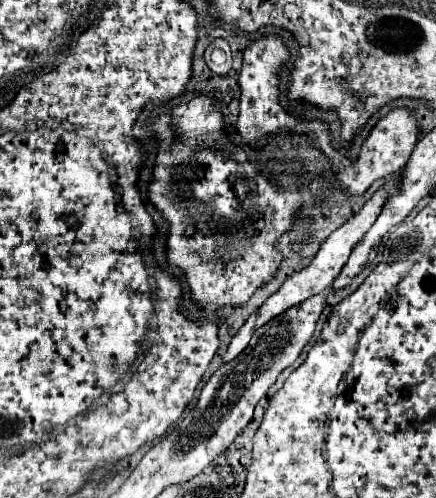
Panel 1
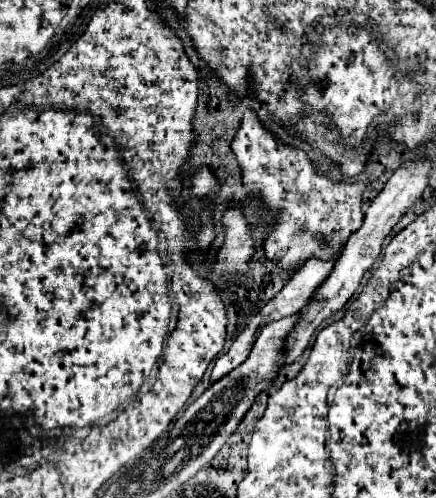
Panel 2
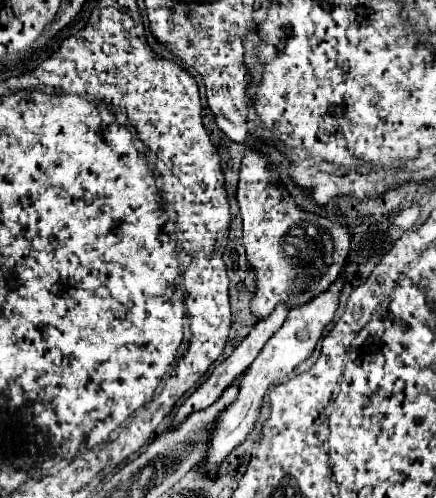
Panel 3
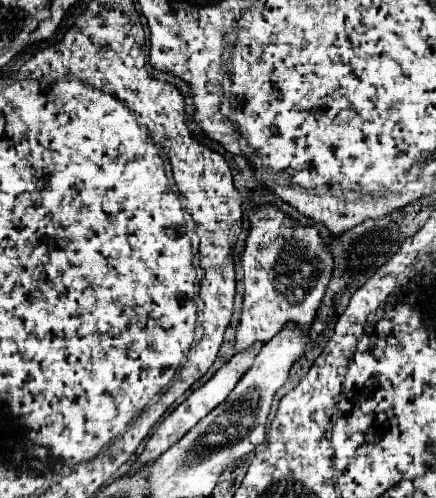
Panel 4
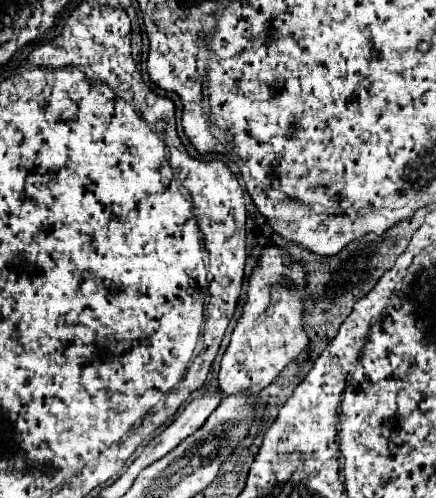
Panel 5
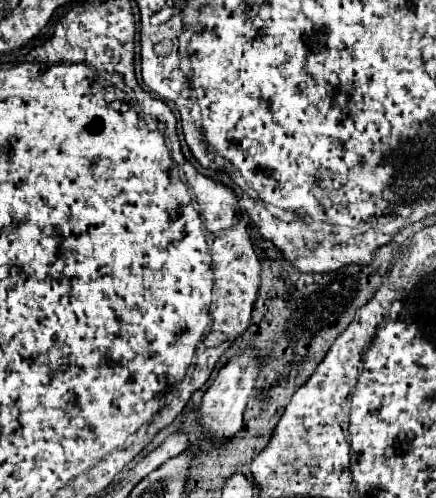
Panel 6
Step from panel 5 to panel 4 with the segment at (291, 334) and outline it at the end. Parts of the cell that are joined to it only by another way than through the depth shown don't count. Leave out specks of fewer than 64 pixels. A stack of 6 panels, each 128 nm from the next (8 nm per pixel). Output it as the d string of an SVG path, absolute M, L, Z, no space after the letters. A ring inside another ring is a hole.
M274 206L256 208L250 214L250 226L246 250L242 254L246 292L234 354L252 348L258 342L270 342L290 322L308 336L332 276L332 254L320 240L318 230L296 224Z

